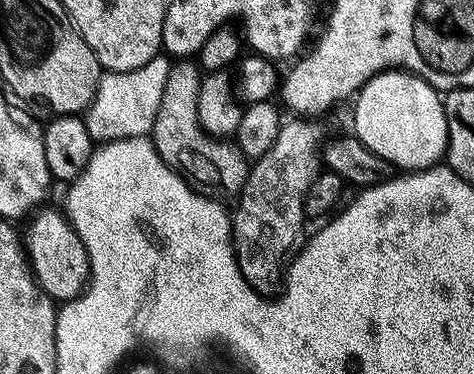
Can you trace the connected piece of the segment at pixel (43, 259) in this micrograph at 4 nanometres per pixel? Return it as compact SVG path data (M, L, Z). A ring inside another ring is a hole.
M41 207L27 221L28 229L23 229L22 232L24 251L28 254L28 263L31 264L32 272L44 293L51 296L53 301L67 302L76 299L90 279L88 252L78 234L72 229L67 215L63 211L55 212L48 207Z

